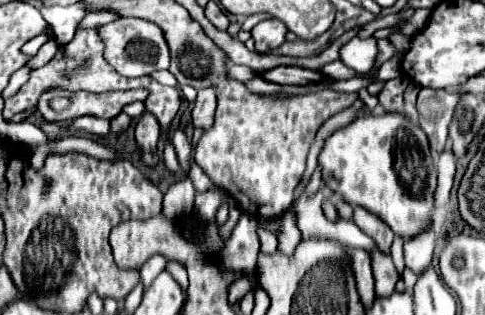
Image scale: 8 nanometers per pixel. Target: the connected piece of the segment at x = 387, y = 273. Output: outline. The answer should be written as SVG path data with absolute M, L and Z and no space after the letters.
M380 251L372 253L372 271L376 279L376 295L388 297L396 289L396 283L400 281L400 273L394 267L390 255L384 255Z

